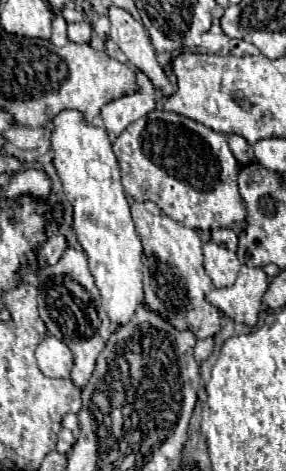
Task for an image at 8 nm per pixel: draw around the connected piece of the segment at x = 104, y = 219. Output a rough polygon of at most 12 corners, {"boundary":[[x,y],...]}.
{"boundary":[[63,110],[53,164],[105,312],[143,304],[143,248],[105,128]]}

